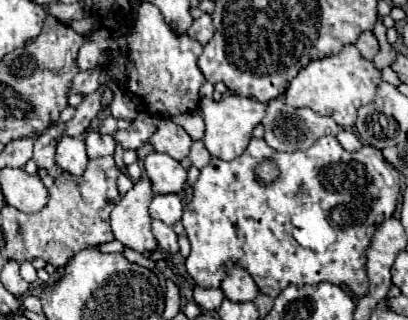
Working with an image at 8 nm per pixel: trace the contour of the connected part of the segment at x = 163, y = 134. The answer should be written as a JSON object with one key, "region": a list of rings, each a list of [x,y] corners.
{"region":[[[160,120],[156,126],[156,132],[148,140],[156,152],[164,152],[172,156],[174,160],[186,158],[192,146],[192,138],[186,134],[186,130],[172,120]]]}

